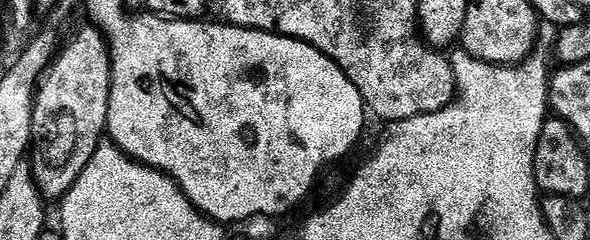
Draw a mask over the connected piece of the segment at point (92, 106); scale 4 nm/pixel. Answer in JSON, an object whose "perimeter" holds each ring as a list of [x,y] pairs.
{"perimeter":[[[92,24],[85,27],[60,47],[53,59],[53,65],[45,72],[41,85],[37,87],[37,97],[33,100],[33,140],[27,155],[27,161],[33,168],[33,179],[42,198],[60,200],[79,180],[83,168],[91,164],[91,156],[103,144],[109,121],[109,97],[111,96],[111,72],[113,61],[109,55],[109,42],[105,35]]]}

